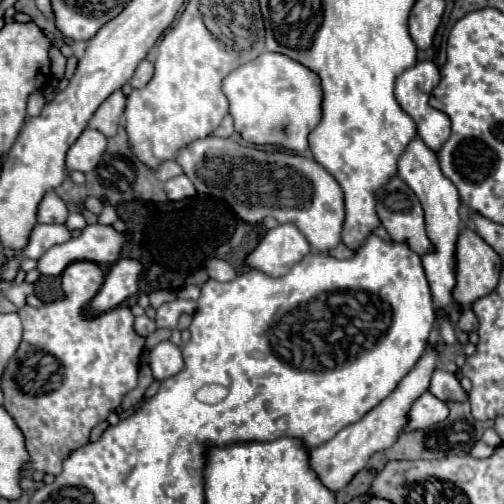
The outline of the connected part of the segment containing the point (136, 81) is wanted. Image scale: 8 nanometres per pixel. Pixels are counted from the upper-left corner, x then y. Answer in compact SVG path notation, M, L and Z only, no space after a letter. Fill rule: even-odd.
M144 59L144 61L140 61L140 65L136 67L136 71L134 71L132 79L130 79L130 85L132 85L132 87L144 87L144 85L152 79L152 75L154 75L154 65L152 65L148 59Z

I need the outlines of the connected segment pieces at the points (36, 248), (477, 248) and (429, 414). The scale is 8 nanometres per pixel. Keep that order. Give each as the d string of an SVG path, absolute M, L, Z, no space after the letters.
M54 223L54 225L36 225L32 229L30 241L28 241L26 249L22 251L22 255L30 257L30 259L40 259L40 255L44 255L44 251L48 251L54 245L66 243L68 239L72 239L72 233L64 223L62 225L58 225L58 223Z
M464 229L456 241L456 285L452 289L452 297L460 307L470 307L476 299L494 291L498 283L498 275L502 269L502 261L496 251L480 239L478 233Z
M422 393L414 405L408 411L408 423L404 427L404 433L412 433L418 429L428 429L430 425L444 421L448 415L448 407L446 403L442 403L440 399L436 399L432 393Z

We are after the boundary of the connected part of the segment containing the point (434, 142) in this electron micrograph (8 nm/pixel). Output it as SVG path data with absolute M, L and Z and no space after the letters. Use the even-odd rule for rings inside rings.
M422 61L422 63L416 63L412 69L406 69L398 79L396 79L396 89L394 89L394 95L396 95L396 101L400 103L400 107L416 121L416 127L418 127L418 135L422 137L422 141L432 149L432 151L438 151L442 147L442 143L448 139L450 135L450 119L448 115L444 115L442 111L434 109L428 105L428 97L430 97L430 91L440 83L440 73L438 73L438 67L432 63L432 61Z

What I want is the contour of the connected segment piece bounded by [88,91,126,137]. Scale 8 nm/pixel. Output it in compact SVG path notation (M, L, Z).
M114 91L92 115L88 127L98 129L100 133L104 133L106 137L114 137L116 129L120 125L120 119L124 115L126 109L126 95L122 91Z

